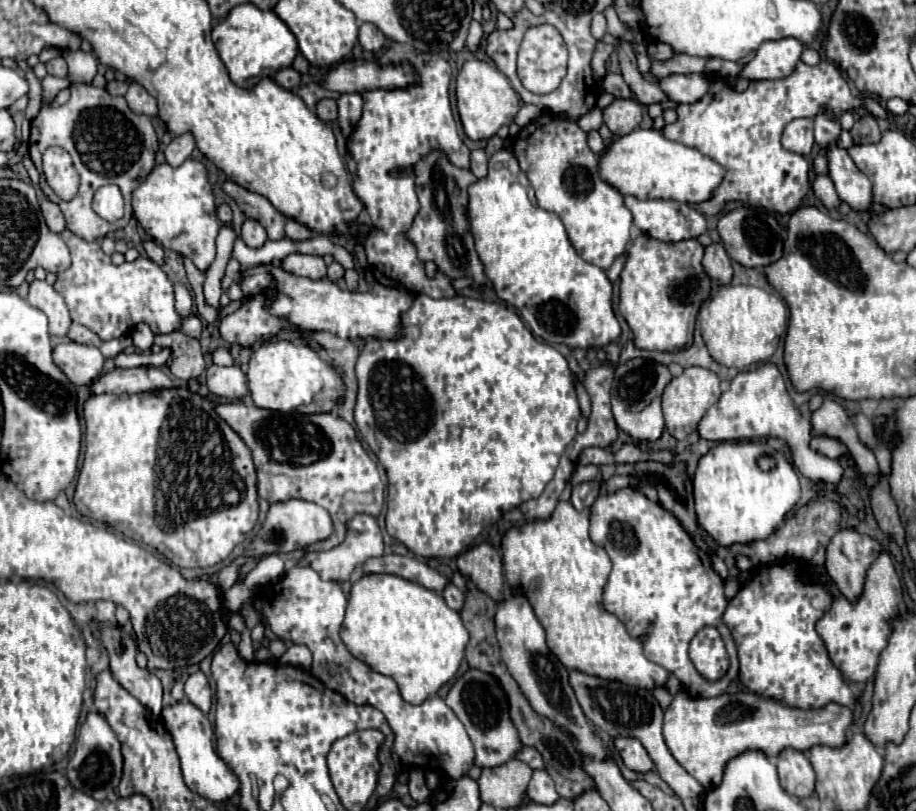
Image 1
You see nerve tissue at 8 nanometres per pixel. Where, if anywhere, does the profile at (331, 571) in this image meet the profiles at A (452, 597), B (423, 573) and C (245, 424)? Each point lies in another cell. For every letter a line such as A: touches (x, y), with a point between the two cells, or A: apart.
A: apart
B: touches (370, 558)
C: touches (344, 533)

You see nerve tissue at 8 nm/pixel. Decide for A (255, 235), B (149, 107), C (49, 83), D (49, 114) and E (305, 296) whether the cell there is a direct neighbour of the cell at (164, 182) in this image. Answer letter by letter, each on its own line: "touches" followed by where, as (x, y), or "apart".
A: apart
B: apart
C: apart
D: touches (135, 187)
E: apart

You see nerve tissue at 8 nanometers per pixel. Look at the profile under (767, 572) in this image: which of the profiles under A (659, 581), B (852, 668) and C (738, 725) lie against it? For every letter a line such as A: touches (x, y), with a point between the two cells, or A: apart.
A: touches (732, 639)
B: touches (823, 643)
C: touches (797, 707)

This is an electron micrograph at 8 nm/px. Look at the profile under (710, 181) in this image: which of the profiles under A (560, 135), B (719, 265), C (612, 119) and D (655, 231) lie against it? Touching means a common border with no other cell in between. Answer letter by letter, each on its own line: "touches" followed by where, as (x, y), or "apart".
A: touches (606, 180)
B: apart
C: touches (627, 134)
D: touches (667, 199)

